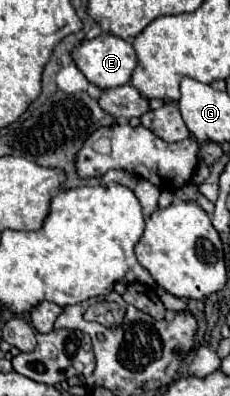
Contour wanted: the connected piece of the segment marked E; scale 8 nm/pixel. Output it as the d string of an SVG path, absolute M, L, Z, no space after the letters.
M110 33L82 41L72 51L72 59L84 77L100 89L112 89L128 83L138 63L132 43Z

